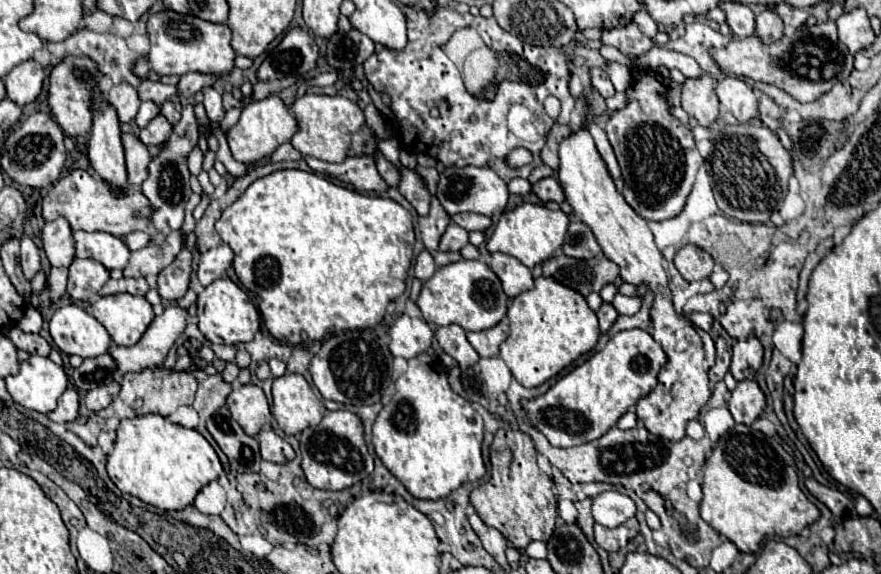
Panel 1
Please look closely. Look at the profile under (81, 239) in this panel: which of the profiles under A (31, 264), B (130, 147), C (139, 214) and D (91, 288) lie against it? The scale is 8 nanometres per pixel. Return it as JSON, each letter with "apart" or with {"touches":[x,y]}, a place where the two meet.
{"A":"apart","B":"apart","C":{"touches":[99,230]},"D":{"touches":[94,259]}}

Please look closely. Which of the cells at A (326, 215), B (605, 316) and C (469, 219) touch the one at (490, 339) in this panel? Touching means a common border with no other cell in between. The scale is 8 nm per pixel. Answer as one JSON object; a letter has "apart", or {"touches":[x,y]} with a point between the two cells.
{"A":"apart","B":"apart","C":"apart"}

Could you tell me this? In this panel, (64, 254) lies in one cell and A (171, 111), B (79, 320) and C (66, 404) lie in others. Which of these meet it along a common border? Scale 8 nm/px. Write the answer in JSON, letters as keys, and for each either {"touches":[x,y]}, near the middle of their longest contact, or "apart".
{"A":"apart","B":"apart","C":"apart"}

